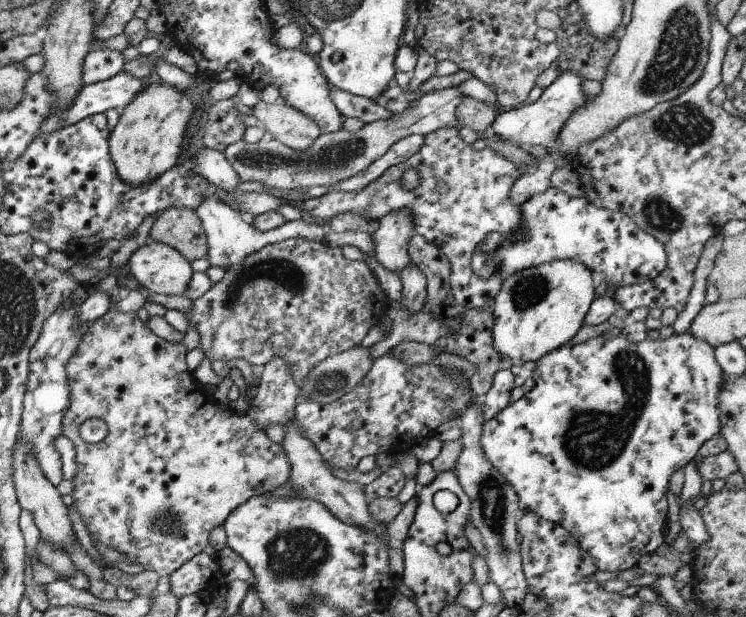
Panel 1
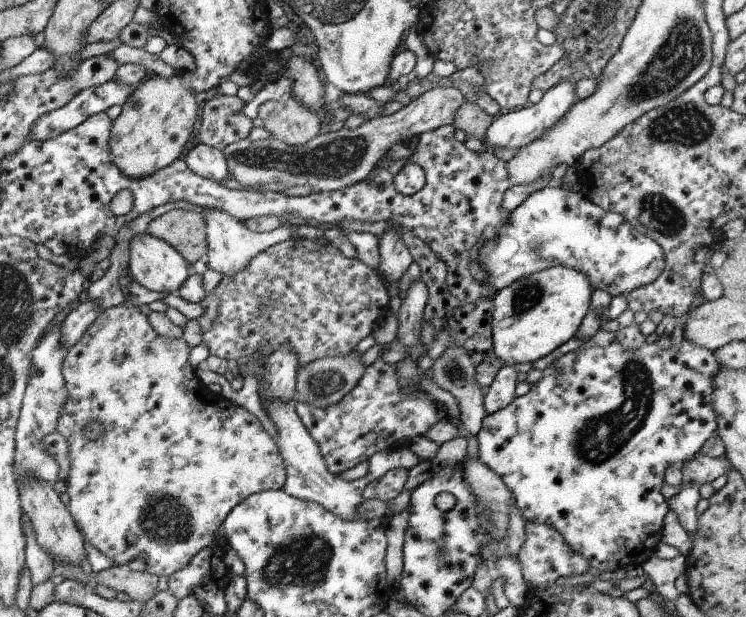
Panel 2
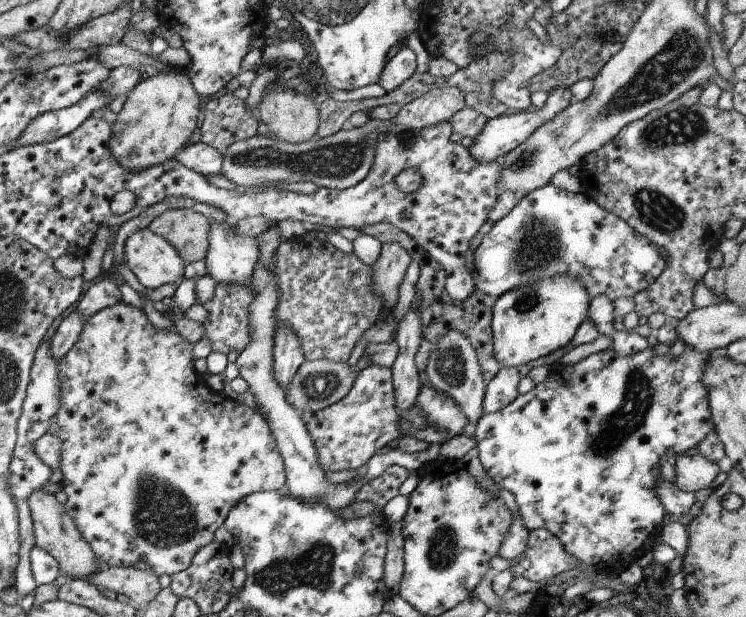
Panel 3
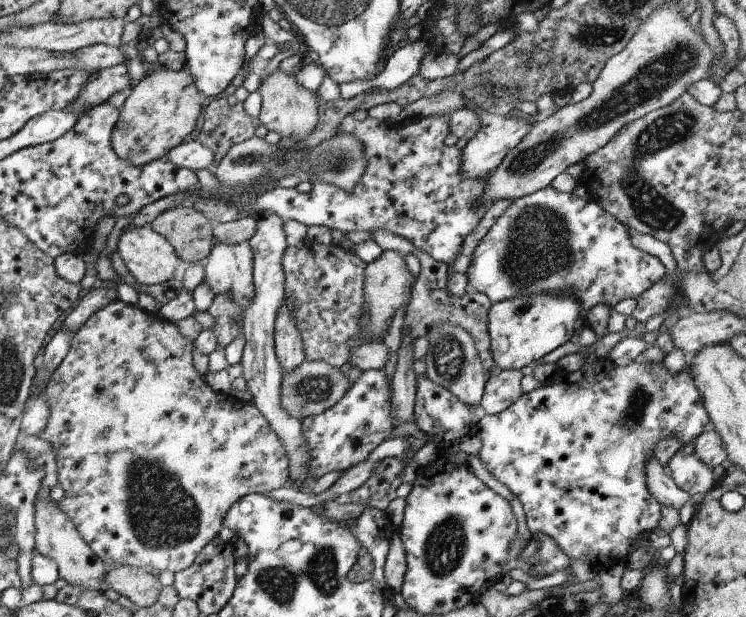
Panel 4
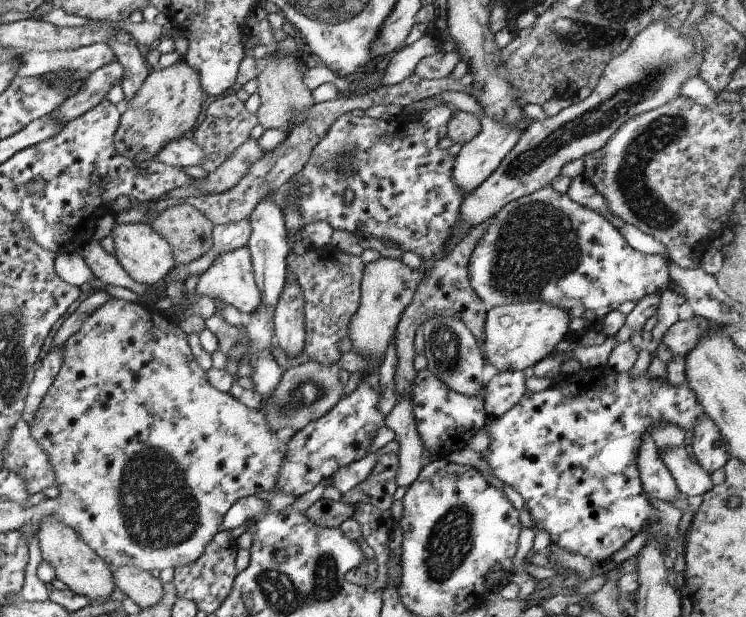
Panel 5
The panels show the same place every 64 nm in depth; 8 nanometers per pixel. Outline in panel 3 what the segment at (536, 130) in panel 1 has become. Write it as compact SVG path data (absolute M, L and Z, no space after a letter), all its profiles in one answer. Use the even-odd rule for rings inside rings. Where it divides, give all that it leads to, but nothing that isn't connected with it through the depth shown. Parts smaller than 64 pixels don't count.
M558 87L548 93L548 100L546 100L546 104L540 109L533 107L525 111L518 111L518 114L503 114L493 119L487 119L482 132L473 139L468 152L472 154L472 158L478 164L490 164L490 162L496 161L496 158L504 156L517 146L520 146L522 142L526 142L534 134L534 130L538 130L544 122L552 120L558 112L570 105L571 97L572 94L569 88Z

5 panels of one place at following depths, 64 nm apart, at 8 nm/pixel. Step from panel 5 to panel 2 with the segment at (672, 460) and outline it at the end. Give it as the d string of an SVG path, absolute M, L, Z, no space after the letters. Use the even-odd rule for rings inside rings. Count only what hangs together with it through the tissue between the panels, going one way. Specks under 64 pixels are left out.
M697 454L694 458L690 458L686 462L682 462L682 484L677 487L679 491L689 486L702 486L702 484L710 483L718 476L726 474L726 462L724 457L712 458L708 455Z

